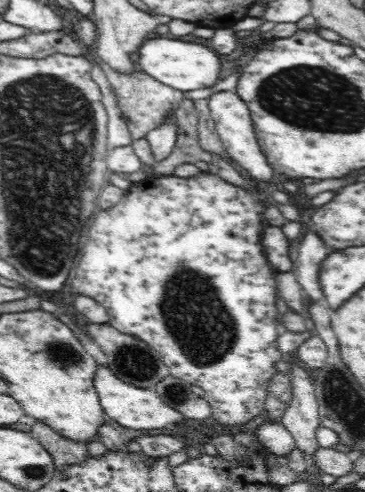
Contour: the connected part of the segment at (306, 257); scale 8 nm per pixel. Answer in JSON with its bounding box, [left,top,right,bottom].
[291,233,335,302]

